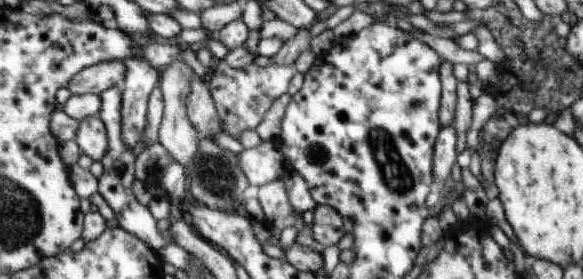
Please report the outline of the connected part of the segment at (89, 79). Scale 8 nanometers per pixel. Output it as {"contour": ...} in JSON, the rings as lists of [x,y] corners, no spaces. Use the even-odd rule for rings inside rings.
{"contour":[[[102,61],[84,68],[67,88],[73,95],[94,94],[99,96],[103,91],[116,86],[119,81],[124,81],[124,77],[126,77],[124,61]]]}

